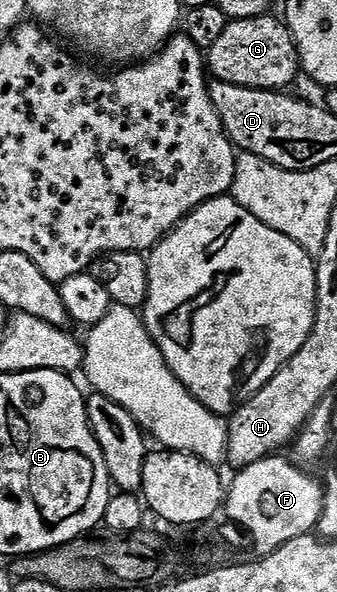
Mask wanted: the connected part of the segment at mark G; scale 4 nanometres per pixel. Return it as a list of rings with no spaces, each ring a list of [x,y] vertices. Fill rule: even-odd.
[[[272,17],[229,21],[226,32],[222,32],[214,48],[206,51],[206,66],[215,81],[255,90],[280,92],[288,88],[295,80],[296,73],[301,73],[300,57],[296,51],[296,41],[288,30],[288,23],[279,17]]]

